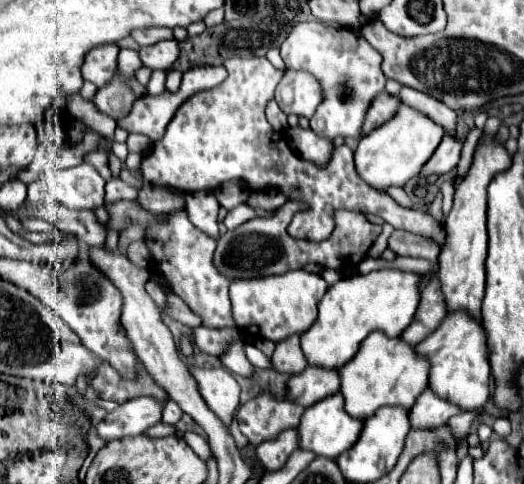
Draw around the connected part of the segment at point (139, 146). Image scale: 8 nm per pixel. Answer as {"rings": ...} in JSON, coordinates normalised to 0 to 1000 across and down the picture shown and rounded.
{"rings":[[[246,277],[242,306],[246,306],[246,314],[261,314],[261,318],[273,322],[288,306],[288,289],[281,281],[273,281],[273,277]]]}

